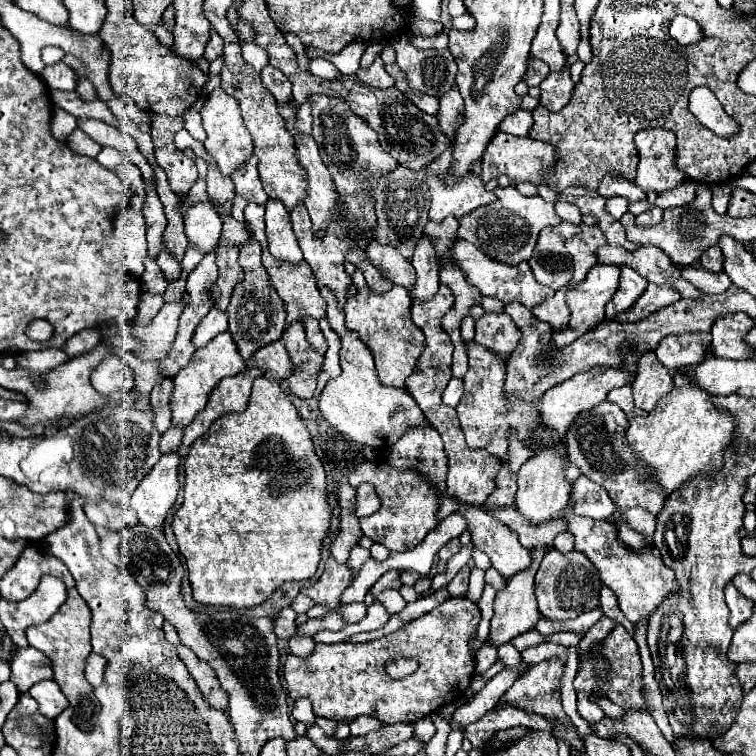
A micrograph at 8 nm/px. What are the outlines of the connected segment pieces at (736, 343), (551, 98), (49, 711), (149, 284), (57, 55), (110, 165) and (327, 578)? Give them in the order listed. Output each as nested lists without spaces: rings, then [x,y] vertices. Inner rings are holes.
[[[733,313],[717,319],[711,327],[711,335],[713,335],[711,353],[715,357],[725,357],[725,359],[747,359],[749,345],[745,345],[741,337],[745,337],[745,333],[753,325],[755,321],[745,313]]]
[[[565,65],[563,69],[559,71],[551,71],[547,75],[545,81],[541,81],[539,89],[541,89],[541,105],[547,107],[549,111],[561,111],[569,99],[571,99],[571,93],[573,93],[573,81],[571,81],[571,75],[569,75],[569,67]]]
[[[47,679],[47,681],[39,681],[35,683],[29,693],[33,695],[33,699],[39,703],[39,713],[43,713],[45,717],[53,719],[57,717],[57,713],[61,713],[67,705],[65,701],[65,695],[61,693],[59,685],[53,681],[53,679]]]
[[[147,257],[147,259],[145,259],[145,273],[141,275],[141,283],[143,283],[151,293],[165,293],[167,281],[165,281],[159,265],[155,263],[155,257]]]
[[[45,47],[42,52],[42,61],[45,65],[53,65],[53,63],[61,61],[63,55],[65,55],[65,51],[59,47]]]
[[[103,147],[101,153],[99,153],[95,159],[97,159],[97,163],[99,163],[101,167],[105,167],[105,169],[109,169],[109,171],[115,171],[117,165],[123,161],[123,157],[119,155],[119,151],[117,151],[115,147]]]
[[[329,557],[323,575],[311,585],[301,589],[303,595],[311,597],[315,603],[323,603],[333,611],[339,603],[341,593],[349,587],[351,583],[351,569],[347,563],[337,563],[333,557]]]

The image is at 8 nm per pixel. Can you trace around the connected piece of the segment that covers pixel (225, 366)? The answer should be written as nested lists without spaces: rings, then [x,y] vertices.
[[[221,333],[215,339],[211,339],[205,347],[197,349],[189,361],[189,365],[185,369],[181,369],[181,373],[177,373],[175,381],[175,391],[171,397],[171,411],[173,411],[173,419],[171,423],[175,425],[189,425],[195,415],[205,407],[207,397],[211,393],[211,389],[223,379],[223,377],[231,377],[237,375],[241,369],[245,369],[245,361],[239,355],[239,347],[233,341],[231,333]]]

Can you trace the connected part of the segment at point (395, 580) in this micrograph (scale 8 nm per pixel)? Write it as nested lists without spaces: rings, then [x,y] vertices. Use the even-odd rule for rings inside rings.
[[[389,571],[389,573],[385,573],[385,575],[367,591],[363,603],[365,603],[365,605],[371,605],[381,591],[385,591],[385,589],[399,589],[399,587],[401,587],[399,573],[397,573],[397,571]]]

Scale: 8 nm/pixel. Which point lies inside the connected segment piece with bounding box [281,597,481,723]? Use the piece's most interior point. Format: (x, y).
(348, 680)

